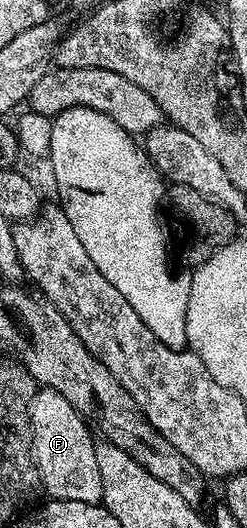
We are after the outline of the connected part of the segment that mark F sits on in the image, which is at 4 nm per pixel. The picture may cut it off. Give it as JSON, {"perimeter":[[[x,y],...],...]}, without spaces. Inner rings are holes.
{"perimeter":[[[47,386],[35,389],[30,401],[30,445],[34,447],[41,489],[47,490],[51,499],[101,503],[100,468],[96,468],[94,455],[96,438],[89,429],[87,419],[60,392]]]}

